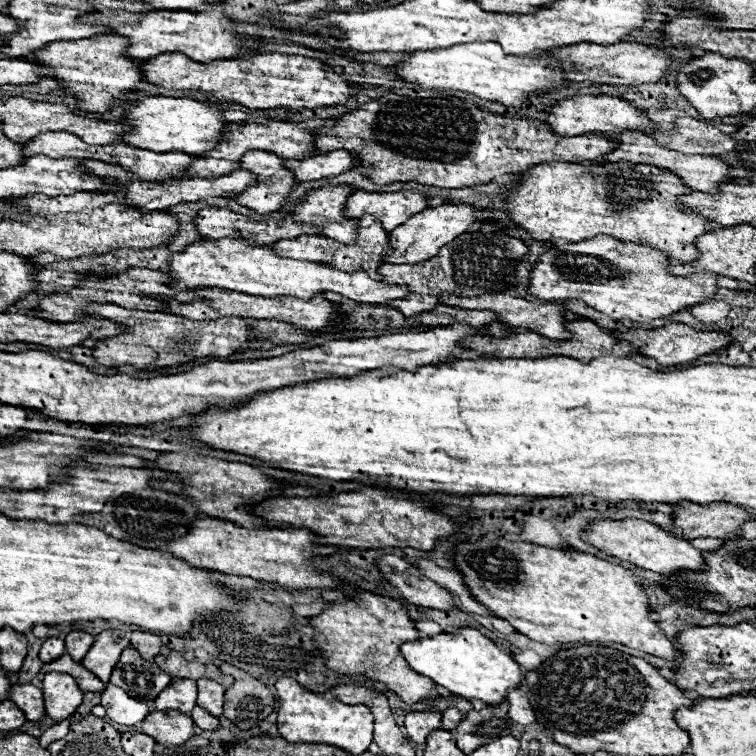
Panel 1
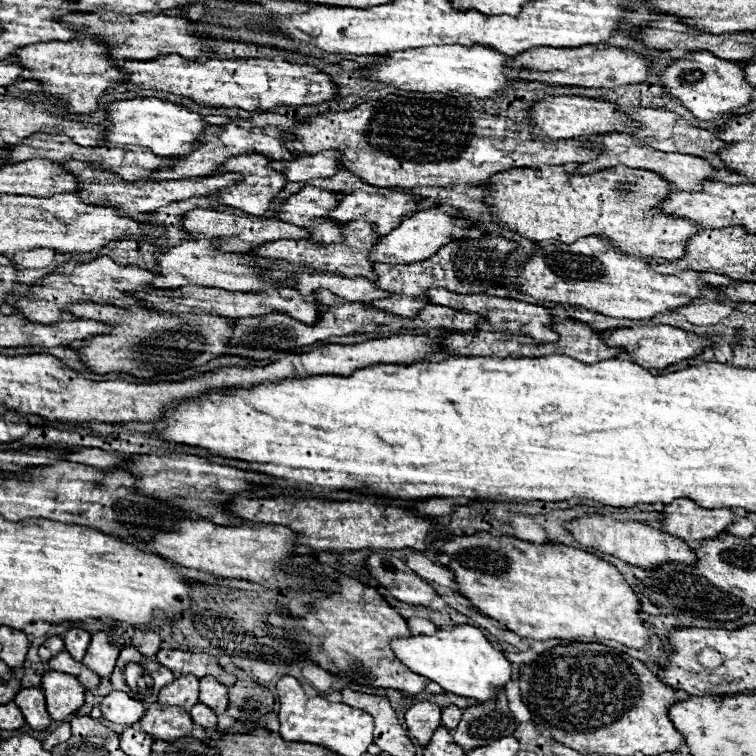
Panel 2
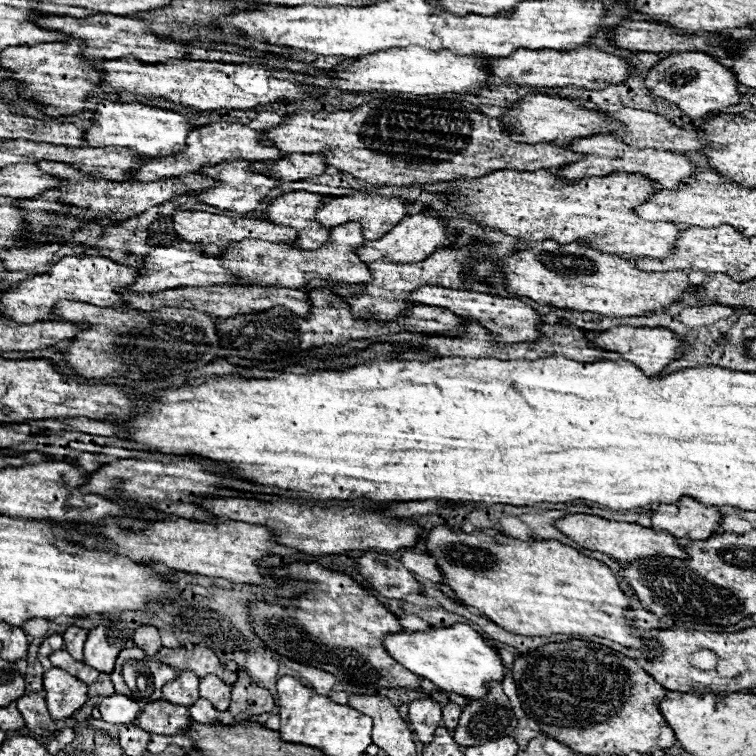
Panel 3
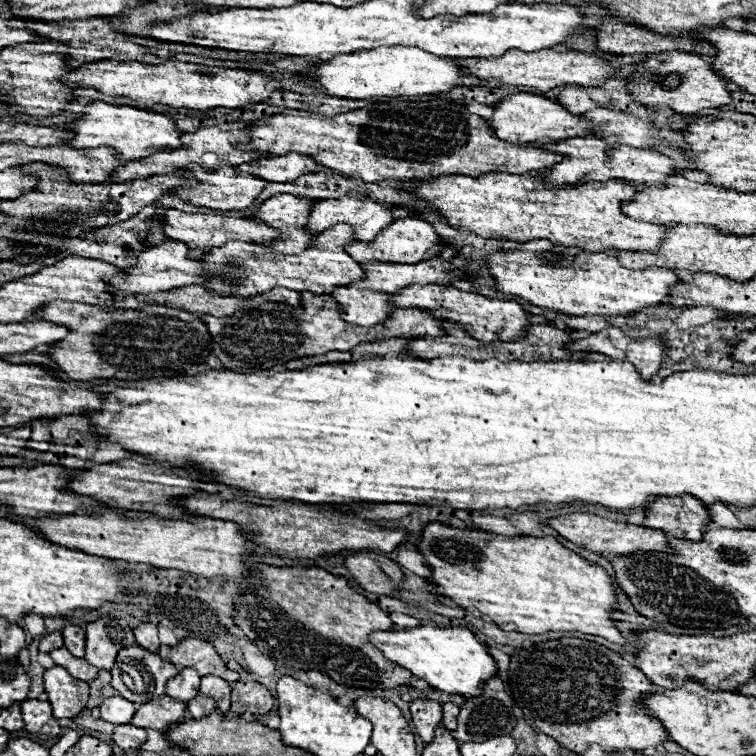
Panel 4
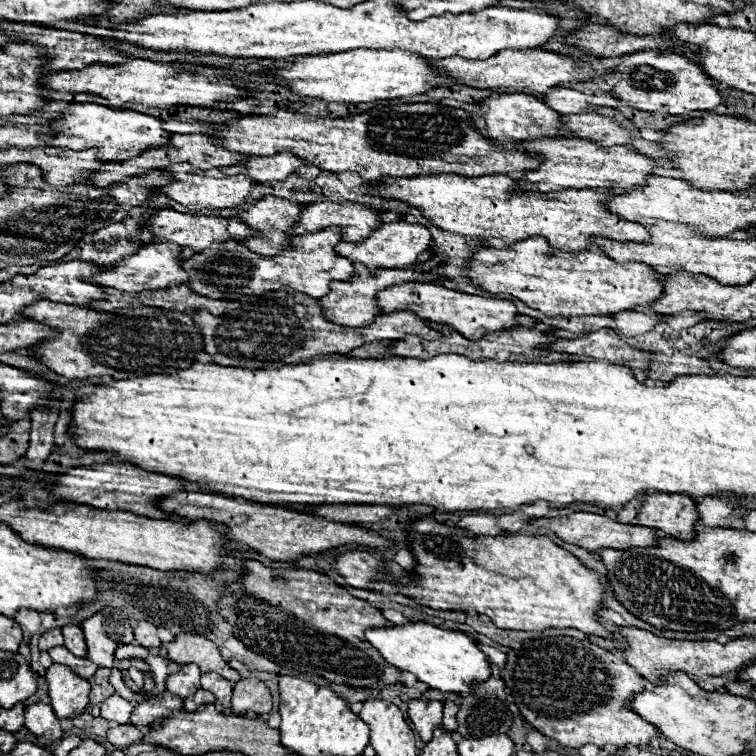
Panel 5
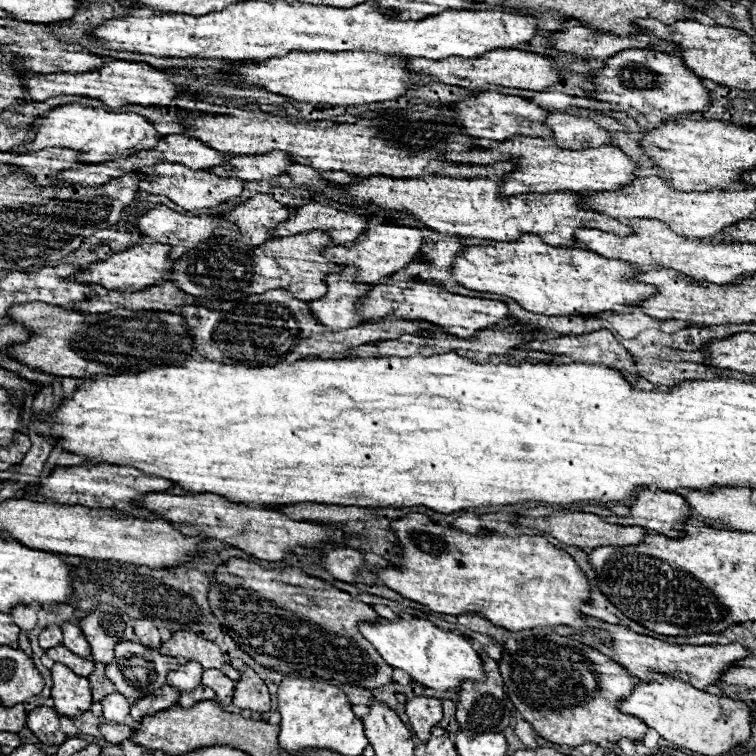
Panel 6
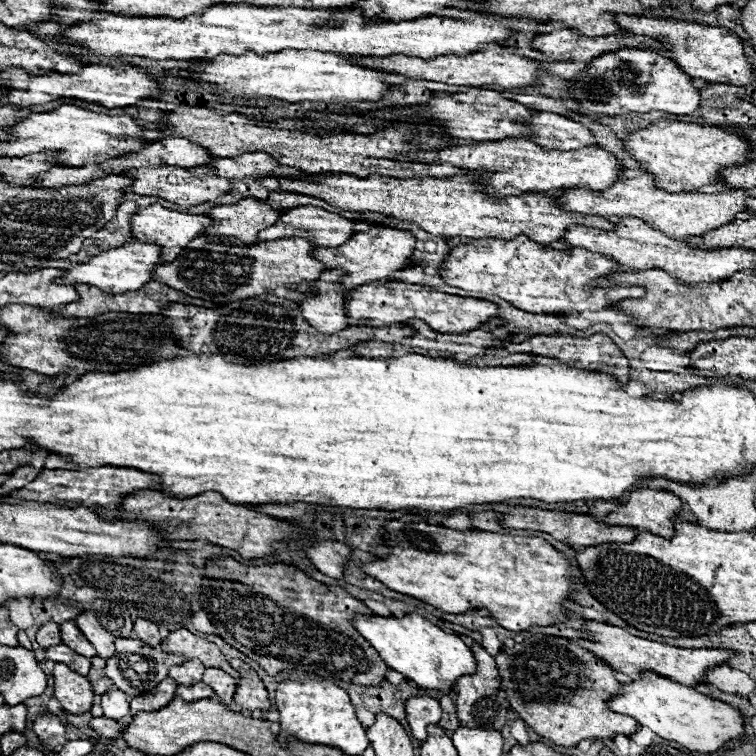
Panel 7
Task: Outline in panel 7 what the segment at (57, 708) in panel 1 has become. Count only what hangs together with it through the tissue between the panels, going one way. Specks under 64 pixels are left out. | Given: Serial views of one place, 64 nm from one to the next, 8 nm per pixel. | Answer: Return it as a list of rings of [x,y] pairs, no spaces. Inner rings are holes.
[[[56,664],[54,668],[54,696],[60,700],[68,714],[84,714],[94,704],[94,692],[86,676],[66,668],[66,664]]]

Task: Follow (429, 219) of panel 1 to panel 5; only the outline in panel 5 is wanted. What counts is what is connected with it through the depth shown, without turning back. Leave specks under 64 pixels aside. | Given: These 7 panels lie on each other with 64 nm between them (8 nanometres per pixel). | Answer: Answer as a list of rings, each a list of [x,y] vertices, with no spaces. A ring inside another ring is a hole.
[[[392,222],[378,226],[366,240],[362,242],[342,242],[334,252],[338,256],[346,256],[350,262],[364,264],[370,272],[376,272],[380,268],[406,268],[416,264],[416,258],[426,252],[430,246],[430,230],[420,224],[408,224],[408,222]]]

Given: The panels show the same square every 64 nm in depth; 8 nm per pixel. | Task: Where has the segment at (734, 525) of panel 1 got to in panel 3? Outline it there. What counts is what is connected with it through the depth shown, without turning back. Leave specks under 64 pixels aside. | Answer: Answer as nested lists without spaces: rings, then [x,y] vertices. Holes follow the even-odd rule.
[[[682,496],[674,504],[660,504],[652,512],[652,528],[664,530],[676,538],[702,540],[720,528],[722,514],[718,508],[704,508],[698,500]]]

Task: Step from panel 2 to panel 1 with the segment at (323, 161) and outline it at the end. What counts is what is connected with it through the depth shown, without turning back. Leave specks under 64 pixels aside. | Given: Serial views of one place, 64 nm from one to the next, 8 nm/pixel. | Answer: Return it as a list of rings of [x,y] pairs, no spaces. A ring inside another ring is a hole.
[[[332,150],[326,154],[308,156],[304,160],[286,160],[286,166],[290,168],[290,172],[294,172],[294,178],[300,182],[334,178],[340,172],[354,168],[356,164],[358,164],[358,158],[354,158],[346,150]]]

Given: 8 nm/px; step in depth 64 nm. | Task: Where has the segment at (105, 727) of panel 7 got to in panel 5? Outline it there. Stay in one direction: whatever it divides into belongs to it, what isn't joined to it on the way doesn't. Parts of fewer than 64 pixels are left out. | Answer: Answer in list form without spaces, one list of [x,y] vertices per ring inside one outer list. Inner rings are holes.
[[[112,724],[112,726],[108,728],[108,732],[106,732],[106,738],[108,738],[108,742],[114,744],[116,748],[126,748],[128,744],[140,742],[142,732],[140,732],[138,728],[134,728],[134,726],[128,726],[128,724],[124,724],[124,726]]]

